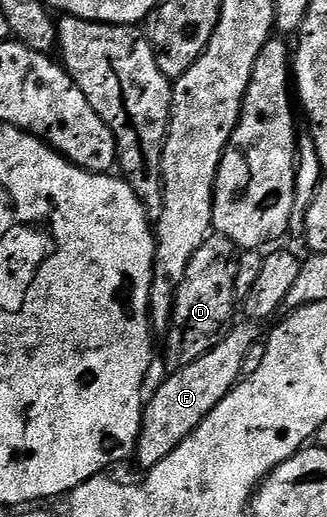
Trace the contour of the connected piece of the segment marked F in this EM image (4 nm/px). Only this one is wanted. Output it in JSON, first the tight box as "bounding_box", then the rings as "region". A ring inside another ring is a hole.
{"bounding_box":[134,323,260,470],"region":[[[236,323],[231,333],[223,339],[205,358],[197,358],[193,366],[176,368],[170,373],[171,377],[156,390],[150,393],[143,410],[143,428],[139,431],[139,443],[135,446],[134,459],[139,460],[140,469],[146,470],[157,466],[161,458],[173,454],[173,450],[197,427],[203,419],[239,383],[243,376],[245,354],[249,354],[249,346],[260,339],[254,323]]]}

